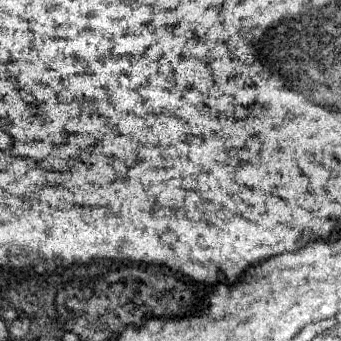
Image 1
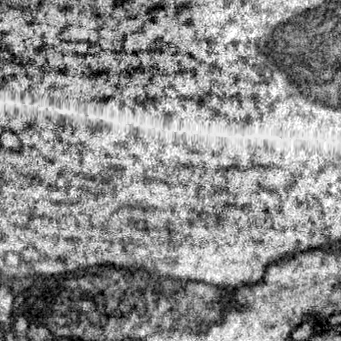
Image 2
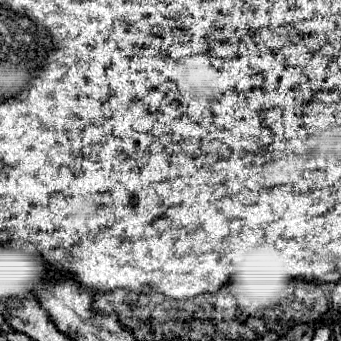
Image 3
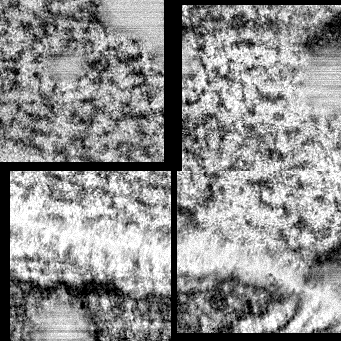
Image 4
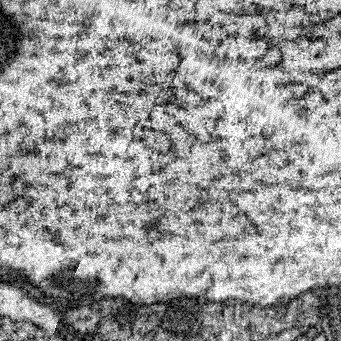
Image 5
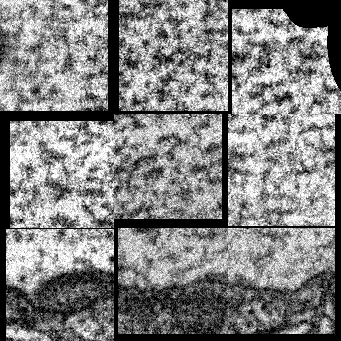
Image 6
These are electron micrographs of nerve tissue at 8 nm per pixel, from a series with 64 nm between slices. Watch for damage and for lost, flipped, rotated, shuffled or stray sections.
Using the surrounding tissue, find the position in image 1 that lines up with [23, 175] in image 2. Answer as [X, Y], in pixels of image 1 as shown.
[18, 175]

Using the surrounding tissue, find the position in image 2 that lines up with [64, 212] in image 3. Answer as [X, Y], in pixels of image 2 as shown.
[281, 212]

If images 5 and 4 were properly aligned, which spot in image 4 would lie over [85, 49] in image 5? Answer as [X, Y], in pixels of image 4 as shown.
[259, 62]

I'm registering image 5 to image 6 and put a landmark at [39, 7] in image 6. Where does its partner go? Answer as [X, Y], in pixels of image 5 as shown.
[44, 0]

